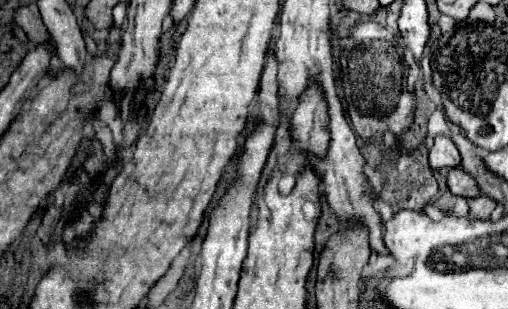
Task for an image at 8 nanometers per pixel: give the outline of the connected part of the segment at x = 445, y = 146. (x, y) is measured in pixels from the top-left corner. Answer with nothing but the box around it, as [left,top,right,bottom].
[430,136,462,170]

